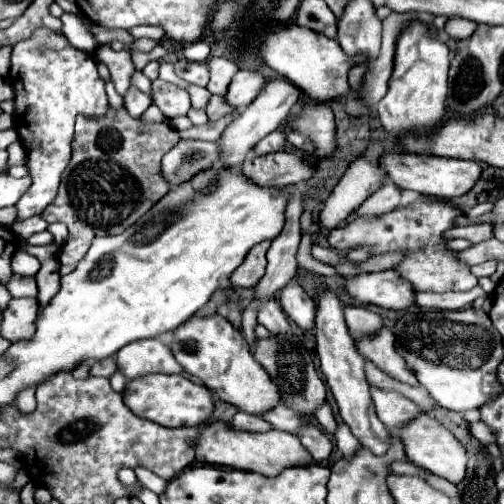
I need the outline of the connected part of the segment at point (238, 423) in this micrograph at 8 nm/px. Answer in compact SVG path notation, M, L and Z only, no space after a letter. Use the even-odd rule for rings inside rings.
M236 412L232 418L232 426L238 430L270 430L272 426L262 418L262 416L254 416L254 414L246 414L246 412Z

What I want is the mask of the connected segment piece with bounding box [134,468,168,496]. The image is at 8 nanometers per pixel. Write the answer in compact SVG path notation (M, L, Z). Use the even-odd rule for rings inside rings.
M136 468L134 472L136 472L138 480L144 484L144 488L148 488L148 490L156 492L158 496L160 496L160 492L162 492L162 490L166 490L166 486L168 486L168 482L166 482L166 480L162 480L160 476L156 476L154 472L150 472L150 470L146 470L146 468Z

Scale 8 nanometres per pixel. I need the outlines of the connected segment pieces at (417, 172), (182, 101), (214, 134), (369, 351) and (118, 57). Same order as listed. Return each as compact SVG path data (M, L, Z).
M386 152L382 156L382 164L388 172L388 180L400 188L408 188L426 196L440 196L440 198L458 198L464 196L474 188L482 174L482 166L470 160L448 160L438 156L414 156L406 152Z
M164 80L152 82L152 100L162 110L162 114L170 120L176 116L186 116L190 110L188 92Z
M238 110L218 122L208 122L206 126L192 126L192 128L180 132L180 138L182 140L218 140L222 136L224 128L232 122L232 118L236 118L236 114L238 114Z
M382 326L382 332L378 332L378 336L366 336L366 340L358 340L356 348L362 358L374 360L374 364L378 364L378 368L384 370L388 376L418 386L414 374L406 368L402 356L396 354L394 334L386 326Z
M100 46L100 48L96 48L96 56L108 66L112 82L114 82L118 94L124 96L126 90L130 88L130 74L134 72L134 66L132 66L132 60L130 60L130 52L126 52L126 50L114 52L108 46Z

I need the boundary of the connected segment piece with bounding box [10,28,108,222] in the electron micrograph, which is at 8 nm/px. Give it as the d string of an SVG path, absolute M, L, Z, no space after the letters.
M48 28L34 30L32 38L14 46L10 82L16 90L14 126L27 152L32 174L32 186L16 202L16 222L22 222L40 214L58 194L60 176L71 159L74 118L78 114L102 116L108 110L108 96L104 80L86 52L76 50L64 34L50 32Z

